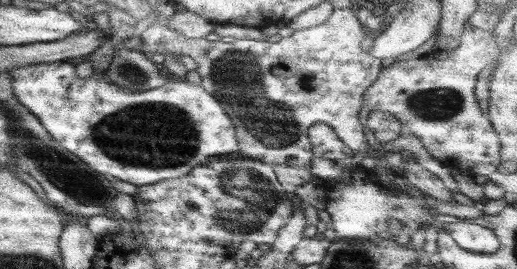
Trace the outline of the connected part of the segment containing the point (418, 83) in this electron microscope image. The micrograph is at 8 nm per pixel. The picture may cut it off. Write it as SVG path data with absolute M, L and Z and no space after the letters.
M470 26L463 28L459 34L459 45L455 49L433 51L424 57L411 61L393 62L380 69L377 79L363 92L362 103L368 111L390 113L405 127L411 135L415 135L431 157L438 159L443 167L455 168L470 175L489 175L496 171L499 160L500 145L488 117L479 113L473 95L474 79L485 66L493 64L500 54L491 32Z

